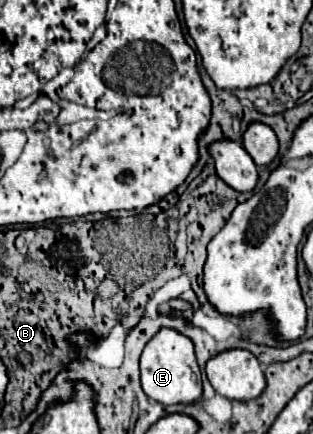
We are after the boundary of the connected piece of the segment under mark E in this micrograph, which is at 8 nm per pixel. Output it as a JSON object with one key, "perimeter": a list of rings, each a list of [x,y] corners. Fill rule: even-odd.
{"perimeter":[[[162,329],[146,347],[140,359],[140,371],[142,371],[142,389],[144,393],[162,403],[162,405],[190,405],[196,403],[202,395],[202,379],[200,379],[200,367],[196,363],[194,345],[188,337],[174,329]]]}

